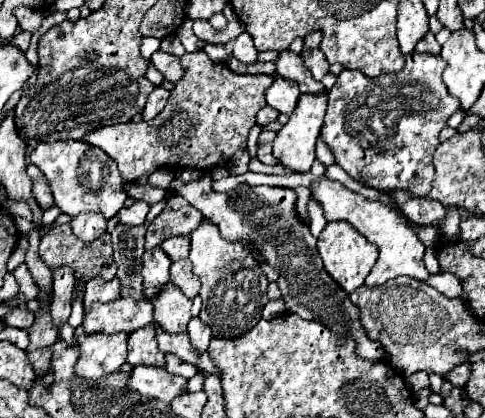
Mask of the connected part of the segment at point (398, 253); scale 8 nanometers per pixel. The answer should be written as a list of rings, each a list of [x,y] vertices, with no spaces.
[[[317,179],[315,183],[311,183],[309,189],[311,189],[313,201],[317,201],[323,207],[325,219],[329,223],[331,221],[347,221],[369,243],[377,245],[377,249],[379,249],[379,261],[375,263],[375,267],[371,269],[371,273],[365,279],[367,287],[381,285],[381,283],[385,283],[389,279],[395,279],[399,275],[409,275],[409,277],[415,277],[419,281],[425,281],[429,277],[429,273],[427,273],[427,269],[423,265],[425,245],[413,233],[413,229],[407,225],[407,221],[399,215],[397,209],[393,209],[393,207],[389,207],[389,205],[385,205],[381,201],[369,201],[363,195],[347,189],[339,181],[331,181],[331,179]]]

